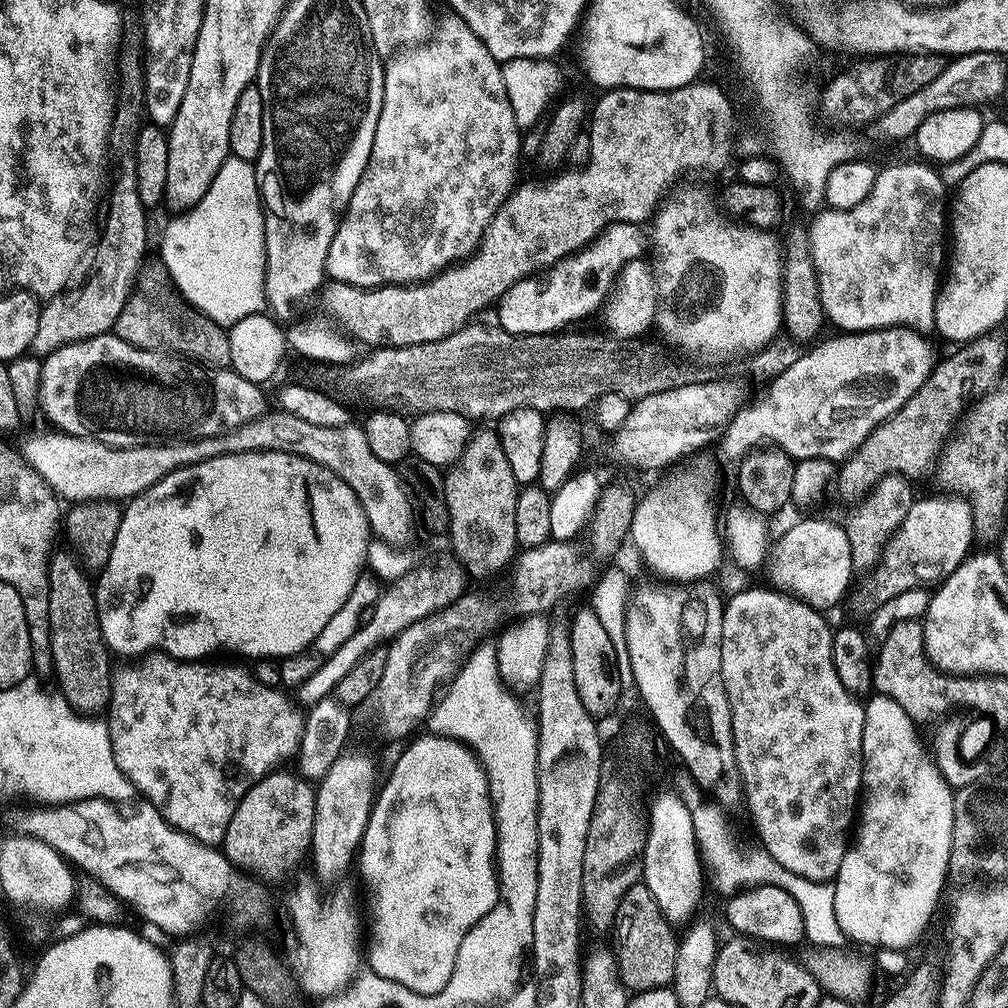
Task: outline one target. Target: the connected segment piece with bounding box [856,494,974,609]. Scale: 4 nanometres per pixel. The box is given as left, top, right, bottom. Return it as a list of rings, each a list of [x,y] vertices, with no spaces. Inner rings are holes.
[[[948,494],[941,495],[941,497],[941,500],[932,496],[929,500],[917,499],[913,502],[904,520],[896,525],[894,531],[885,540],[879,563],[871,569],[869,575],[872,577],[868,580],[868,592],[862,593],[856,600],[858,607],[871,609],[877,604],[885,604],[891,596],[897,596],[902,590],[935,585],[964,563],[970,552],[968,546],[974,542],[972,511],[962,499],[953,498]]]

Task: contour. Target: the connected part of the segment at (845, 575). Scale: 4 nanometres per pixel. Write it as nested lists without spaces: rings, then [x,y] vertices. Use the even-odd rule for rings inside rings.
[[[839,523],[796,524],[788,533],[777,535],[775,541],[780,543],[779,591],[817,610],[825,610],[839,602],[854,575],[850,542]]]

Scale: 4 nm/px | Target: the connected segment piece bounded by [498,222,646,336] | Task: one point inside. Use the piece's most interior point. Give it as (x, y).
(527, 308)

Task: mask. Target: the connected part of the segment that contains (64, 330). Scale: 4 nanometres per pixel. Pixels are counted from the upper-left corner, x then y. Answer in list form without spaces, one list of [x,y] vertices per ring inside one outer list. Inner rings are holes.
[[[133,157],[121,160],[120,174],[113,188],[111,185],[109,198],[106,224],[104,226],[103,223],[96,245],[80,260],[71,278],[73,285],[52,296],[41,307],[37,331],[30,347],[31,353],[37,357],[48,356],[64,344],[105,335],[115,325],[118,314],[131,295],[148,238],[148,212],[138,197],[136,161]]]

